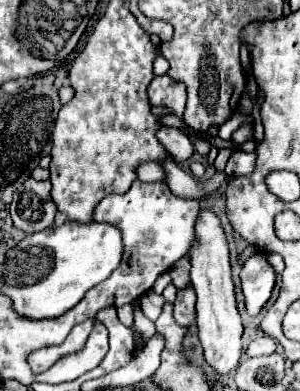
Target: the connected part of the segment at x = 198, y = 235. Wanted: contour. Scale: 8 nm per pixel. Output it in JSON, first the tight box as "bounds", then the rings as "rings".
{"bounds":[187,210,243,374],"rings":[[[199,210],[199,216],[195,220],[195,240],[187,256],[191,262],[191,284],[197,292],[195,322],[199,326],[199,342],[203,346],[203,356],[217,374],[233,374],[241,358],[243,324],[235,302],[235,284],[229,266],[229,244],[223,234],[221,220],[215,216],[213,210]]]}

